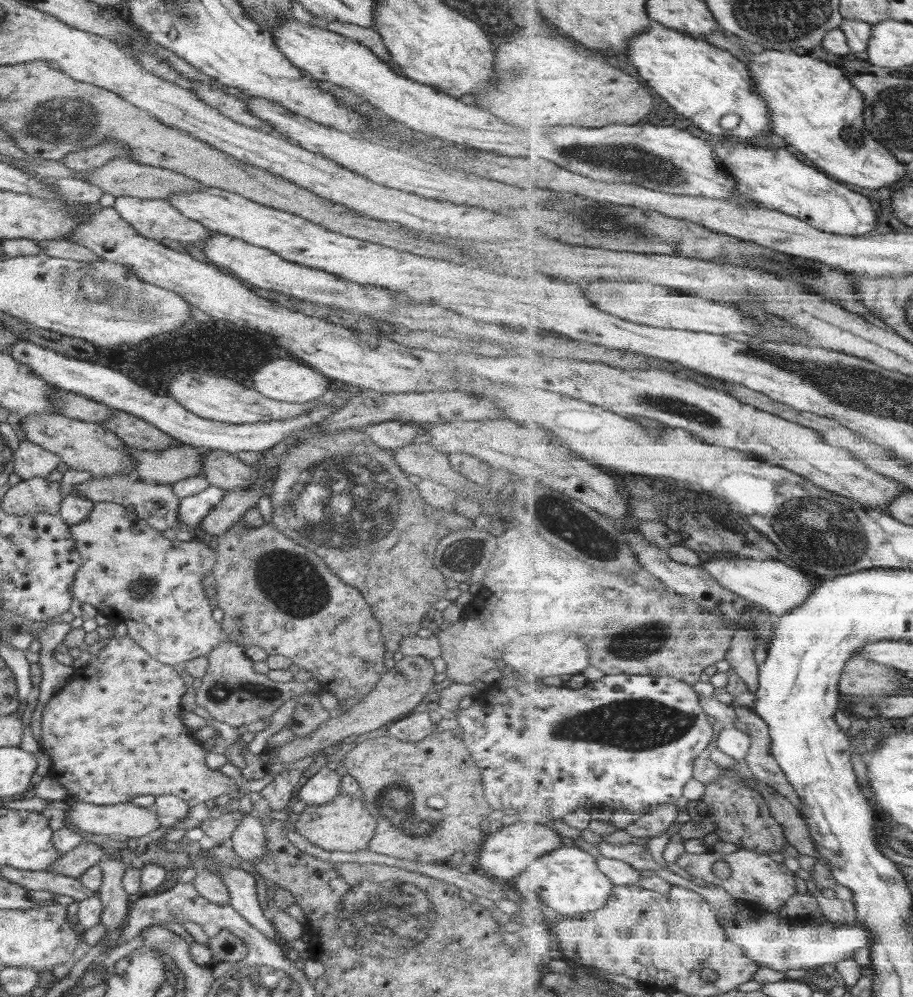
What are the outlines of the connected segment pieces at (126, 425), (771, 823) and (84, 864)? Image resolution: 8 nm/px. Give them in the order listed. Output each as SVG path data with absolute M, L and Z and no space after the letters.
M115 410L112 417L100 424L116 433L131 448L158 451L182 444L178 439L158 430L149 422L121 411Z
M730 770L718 782L708 785L706 794L702 798L708 805L708 815L718 824L716 826L717 836L723 841L736 844L740 849L752 849L760 851L760 854L772 854L772 852L785 853L786 842L788 842L786 830L772 815L771 808L767 802L768 798L764 798L760 792L754 791L753 788L746 787L740 776L734 777L729 772Z
M83 840L72 850L62 854L46 871L78 879L88 868L101 864L108 852L108 845Z

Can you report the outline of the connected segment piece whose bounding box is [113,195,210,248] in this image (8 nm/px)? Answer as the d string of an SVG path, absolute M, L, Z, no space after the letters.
M120 195L115 197L113 207L122 219L136 229L138 234L152 240L161 241L164 238L170 238L170 240L174 239L182 243L189 242L199 248L204 248L204 241L210 235L208 228L196 220L182 216L166 199L140 199Z

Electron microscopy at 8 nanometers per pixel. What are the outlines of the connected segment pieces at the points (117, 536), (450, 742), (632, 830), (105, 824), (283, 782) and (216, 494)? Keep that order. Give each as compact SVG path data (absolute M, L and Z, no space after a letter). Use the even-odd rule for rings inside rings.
M95 502L94 508L80 523L72 525L70 533L82 555L82 566L76 572L74 584L70 586L76 600L91 604L98 613L110 620L122 620L127 632L152 658L168 666L182 665L184 661L208 656L226 639L221 624L212 617L210 606L202 586L202 578L211 572L216 564L216 552L201 540L169 540L136 515L134 509L120 503Z
M435 725L433 732L419 742L403 742L385 734L349 748L341 764L346 767L348 775L360 784L364 805L378 822L368 850L425 864L449 863L455 853L475 853L480 850L488 833L484 831L484 820L496 813L484 798L479 767L473 762L463 739L457 738L454 731L438 730ZM436 794L446 800L447 805L443 810L427 806L426 801Z
M667 803L641 815L641 818L629 824L624 830L634 837L652 838L664 834L672 824L679 820L680 808L674 803Z
M84 802L70 806L72 811L66 812L70 821L80 830L102 836L105 842L110 834L137 839L162 825L154 806L140 808L132 803L102 806Z
M292 766L280 775L277 775L274 781L261 790L262 798L267 801L269 810L284 811L294 794L294 788L298 786L298 782L302 776L302 772L296 770Z
M210 485L198 494L181 498L178 515L186 526L195 527L224 496L226 496L226 489Z

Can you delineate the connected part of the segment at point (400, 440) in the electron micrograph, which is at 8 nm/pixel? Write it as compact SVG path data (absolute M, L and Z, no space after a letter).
M384 421L360 427L360 431L368 434L376 446L388 449L391 452L414 443L414 438L420 434L422 428L417 425L401 421Z

